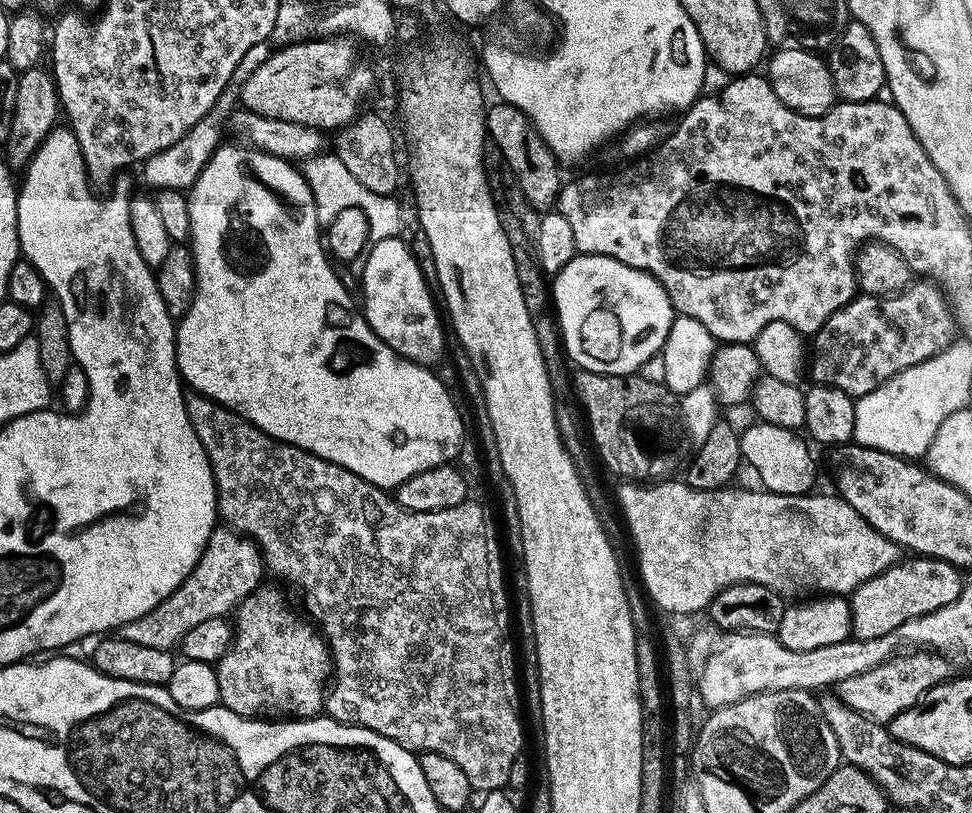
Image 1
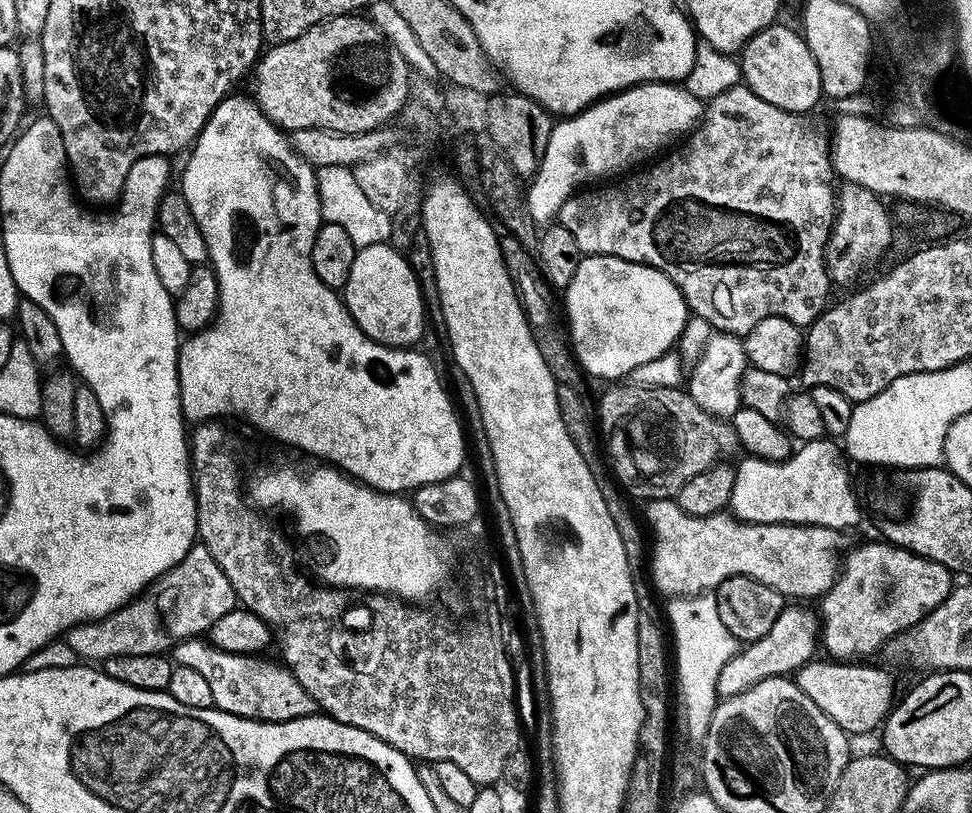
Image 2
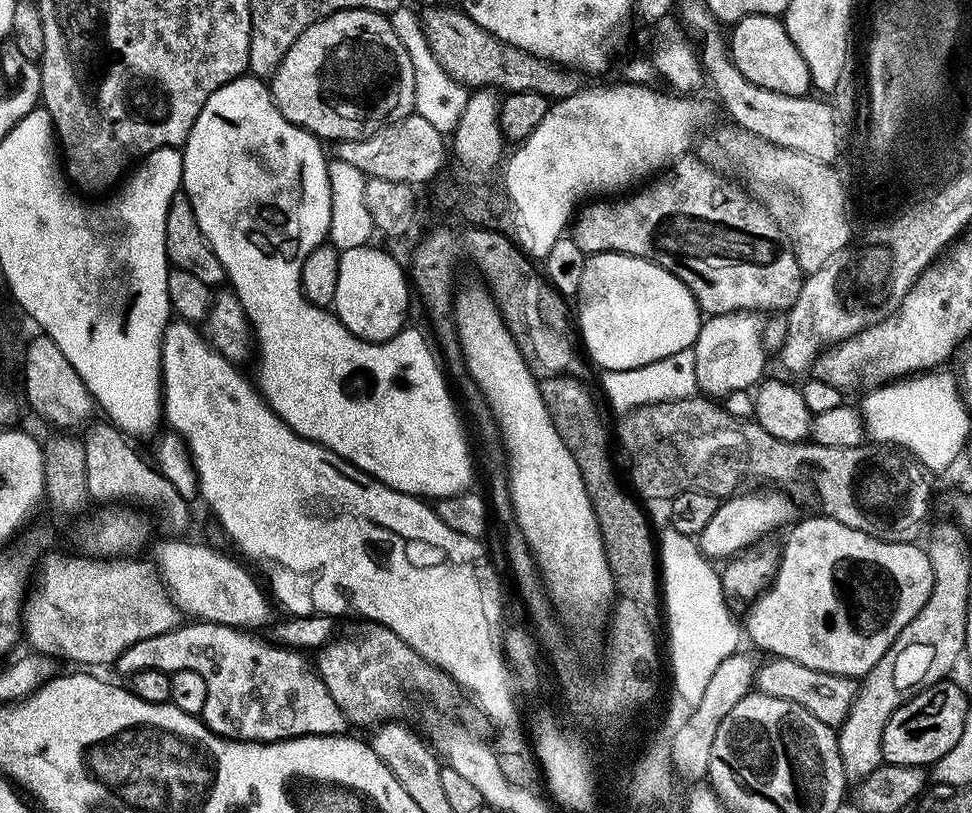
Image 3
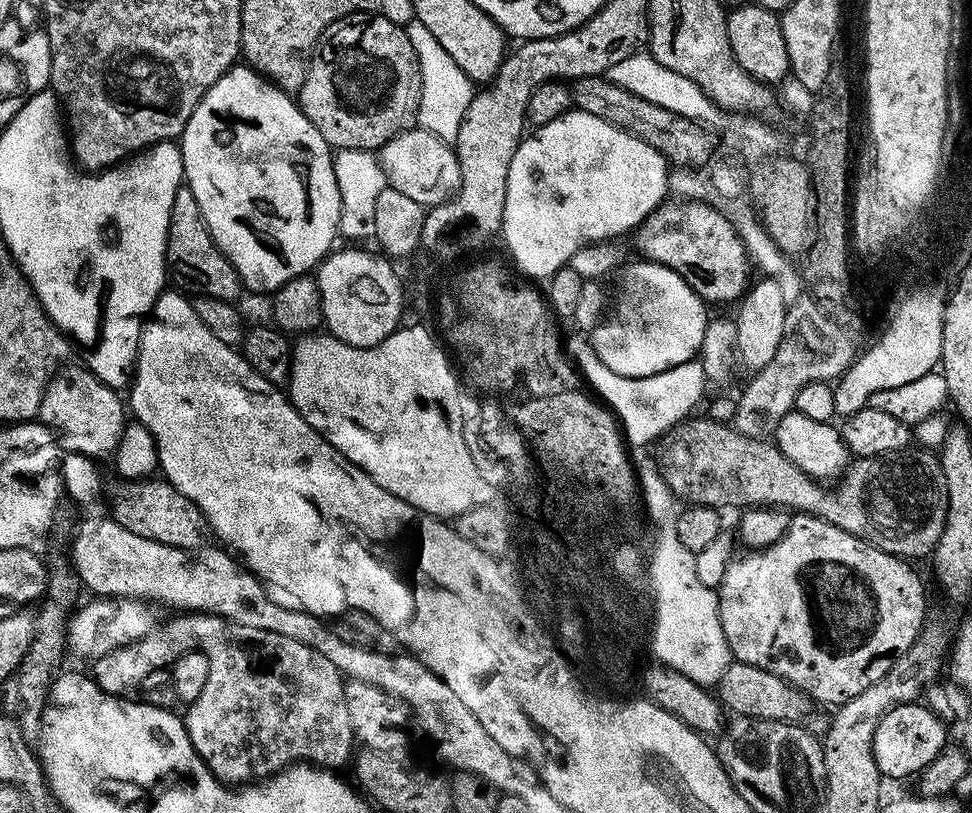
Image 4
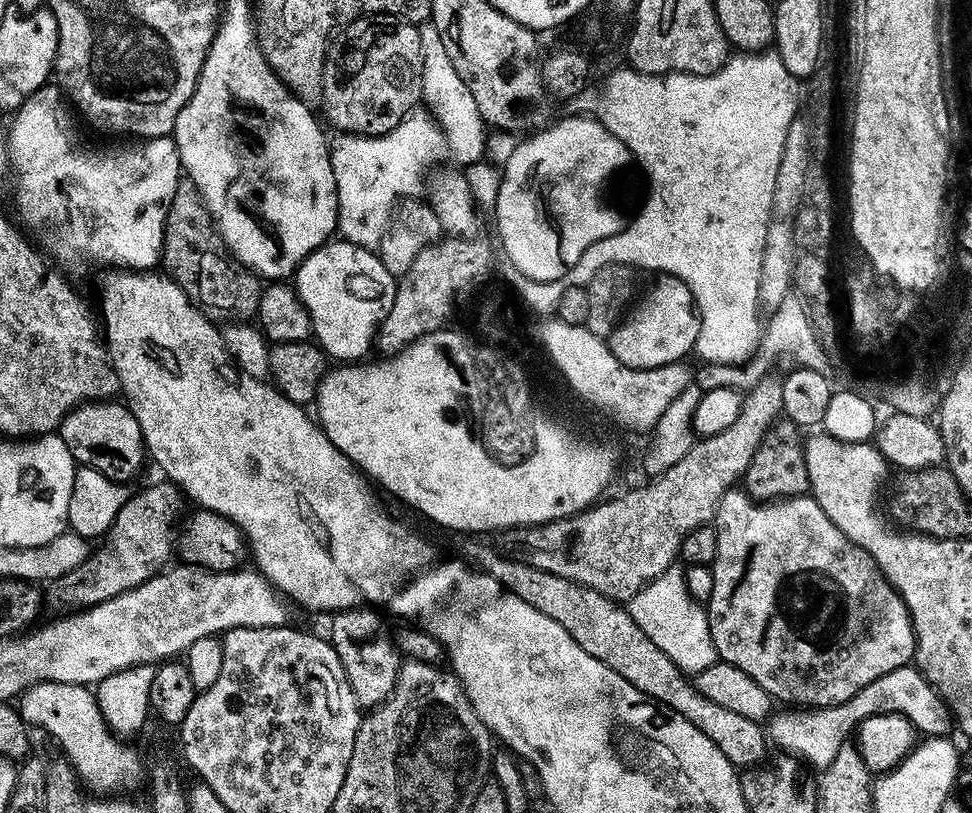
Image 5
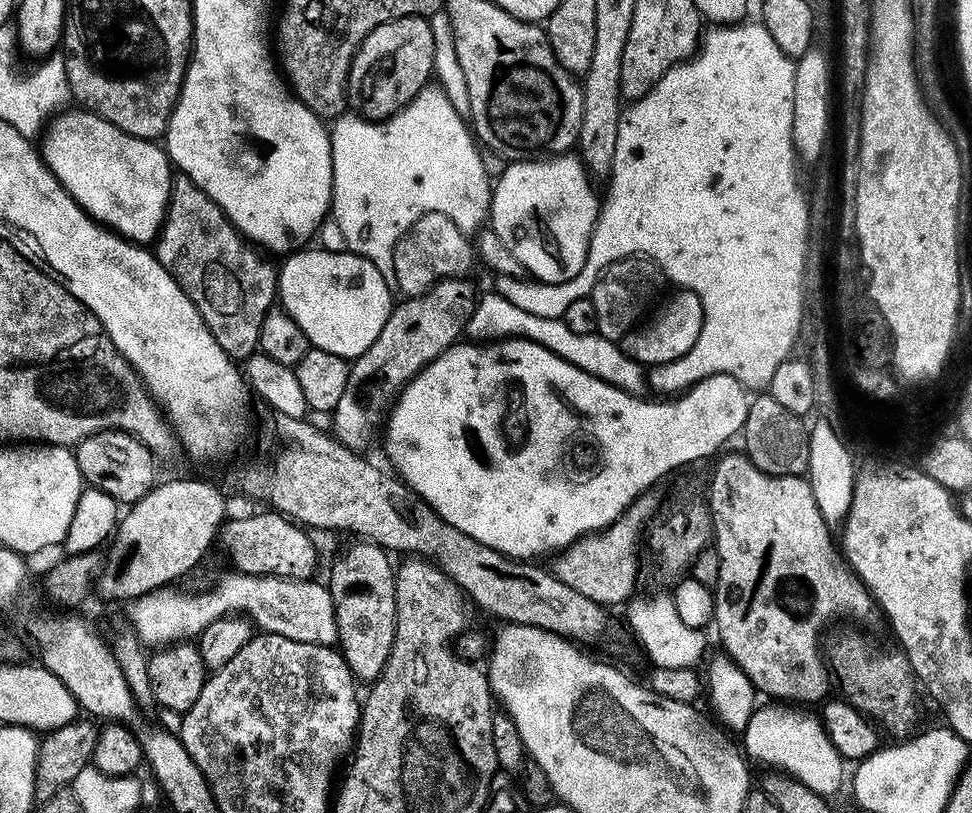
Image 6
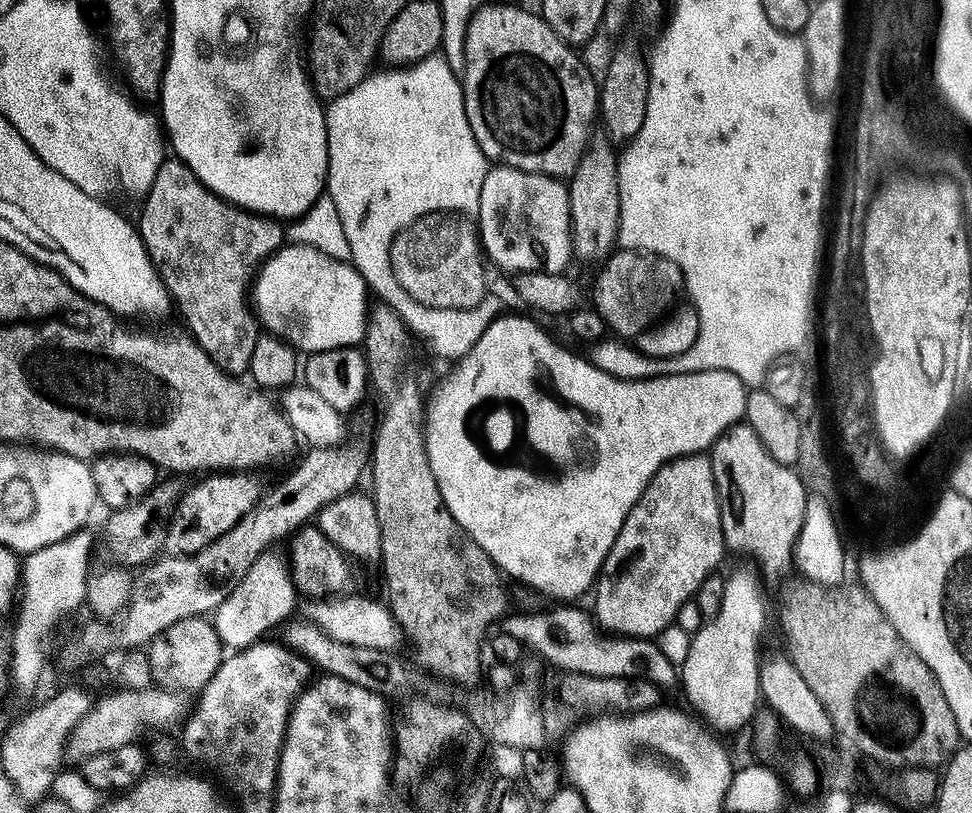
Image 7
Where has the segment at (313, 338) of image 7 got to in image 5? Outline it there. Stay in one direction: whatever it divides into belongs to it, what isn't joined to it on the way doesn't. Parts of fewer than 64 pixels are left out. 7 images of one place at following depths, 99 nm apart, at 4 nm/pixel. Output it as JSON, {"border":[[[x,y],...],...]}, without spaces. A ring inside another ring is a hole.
{"border":[[[340,238],[315,248],[308,257],[300,263],[294,273],[294,287],[301,302],[305,304],[312,323],[312,335],[315,343],[324,349],[325,353],[336,362],[356,362],[368,352],[368,347],[373,347],[377,339],[380,324],[386,318],[390,306],[396,297],[397,277],[382,266],[379,255],[371,248],[359,248],[357,244],[349,244]]]}

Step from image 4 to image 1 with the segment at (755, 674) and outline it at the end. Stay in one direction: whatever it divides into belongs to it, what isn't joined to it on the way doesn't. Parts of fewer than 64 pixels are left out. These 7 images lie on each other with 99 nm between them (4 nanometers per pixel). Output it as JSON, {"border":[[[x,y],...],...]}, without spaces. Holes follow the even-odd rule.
{"border":[[[912,650],[907,654],[897,654],[882,666],[874,666],[874,670],[866,670],[866,674],[858,674],[854,678],[846,678],[838,686],[840,701],[850,710],[862,714],[866,718],[887,725],[902,710],[914,706],[934,686],[943,684],[949,679],[949,661],[927,650]]]}

